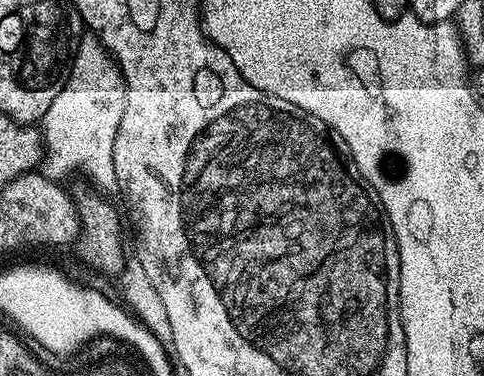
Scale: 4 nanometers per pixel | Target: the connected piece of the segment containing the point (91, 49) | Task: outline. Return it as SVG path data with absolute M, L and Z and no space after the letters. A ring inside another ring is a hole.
M83 35L70 66L70 77L60 94L56 94L52 106L48 106L48 114L44 114L40 121L45 171L54 178L83 172L99 193L113 193L118 187L118 179L112 162L112 146L116 146L116 134L120 130L120 118L124 118L125 105L126 79L114 57L97 36Z

